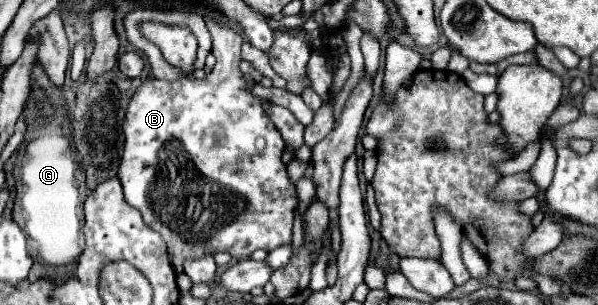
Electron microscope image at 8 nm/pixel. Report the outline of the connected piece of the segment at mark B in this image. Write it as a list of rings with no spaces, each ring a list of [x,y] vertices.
[[[205,18],[207,30],[211,32],[211,40],[213,40],[213,48],[211,54],[217,56],[217,64],[213,68],[213,72],[205,78],[205,80],[175,80],[175,82],[167,82],[167,80],[147,80],[143,82],[129,108],[127,108],[127,118],[123,124],[123,132],[125,132],[125,152],[123,152],[123,160],[119,166],[119,180],[123,184],[123,192],[125,192],[125,200],[127,204],[131,204],[133,208],[137,208],[143,216],[143,222],[161,234],[161,238],[167,244],[167,256],[169,262],[175,270],[175,274],[183,274],[183,264],[185,260],[195,260],[195,258],[203,258],[209,254],[217,254],[217,252],[229,252],[233,258],[243,260],[249,258],[257,248],[263,248],[267,252],[271,252],[273,248],[291,242],[291,226],[293,226],[293,218],[295,218],[295,208],[297,208],[297,194],[295,194],[295,186],[289,182],[285,164],[281,160],[283,156],[283,140],[279,136],[279,130],[275,128],[275,124],[271,124],[269,116],[263,112],[261,108],[261,98],[255,98],[251,94],[245,92],[245,88],[249,84],[243,82],[241,72],[239,72],[239,50],[241,50],[241,34],[229,24],[229,22],[219,22],[215,18]]]

